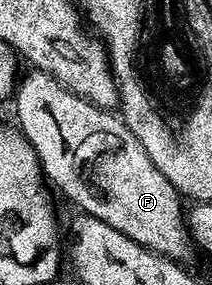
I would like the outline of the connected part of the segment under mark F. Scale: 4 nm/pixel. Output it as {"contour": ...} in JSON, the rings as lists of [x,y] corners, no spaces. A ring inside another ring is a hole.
{"contour":[[[29,71],[20,78],[16,101],[19,132],[31,143],[48,184],[56,192],[58,189],[74,201],[82,214],[123,231],[127,239],[135,239],[160,257],[185,263],[195,253],[187,213],[181,210],[182,194],[151,163],[139,139],[116,112],[92,105],[64,89],[50,73],[40,71]]]}

